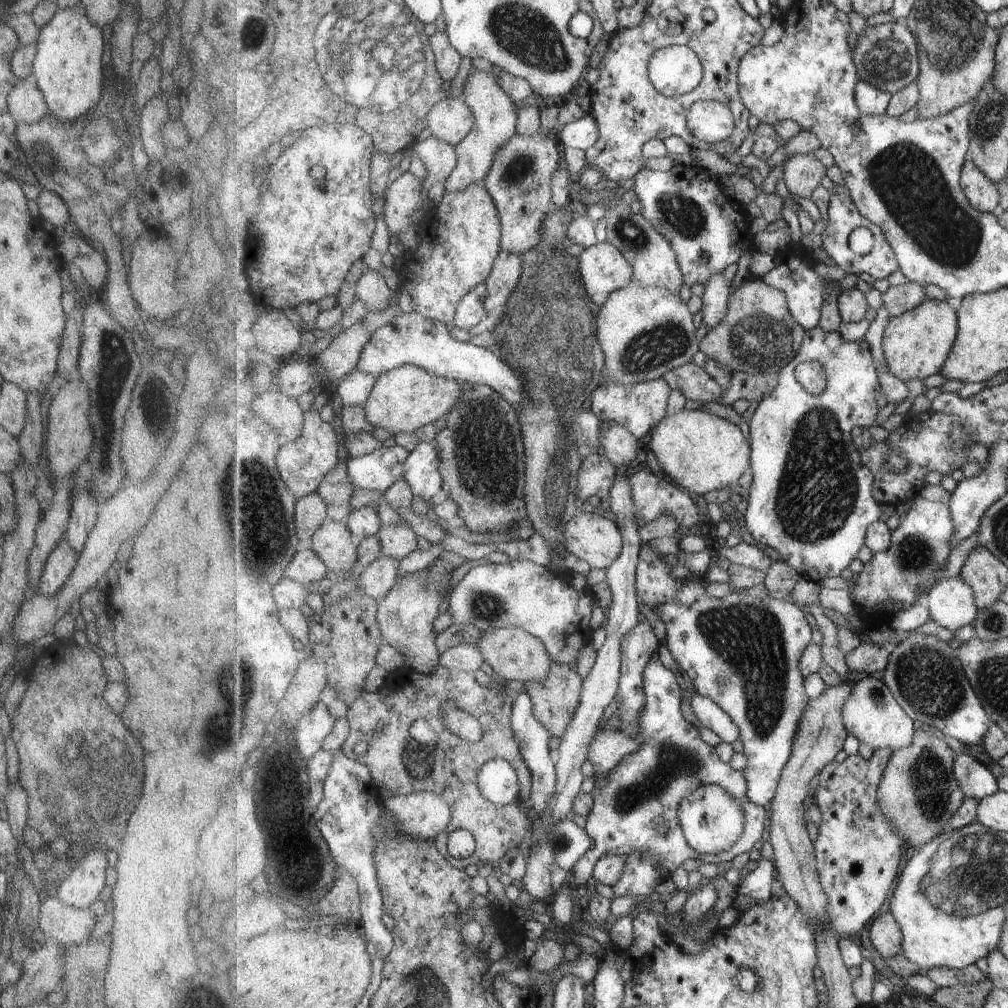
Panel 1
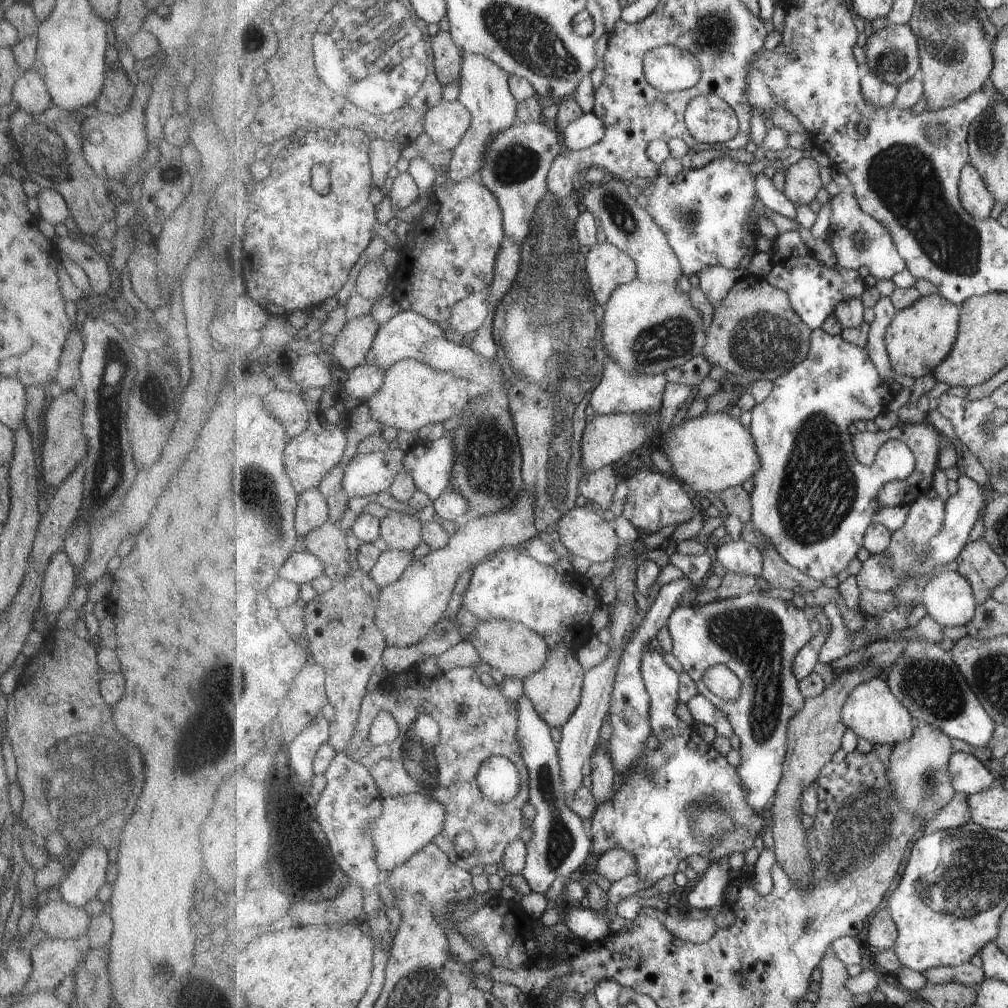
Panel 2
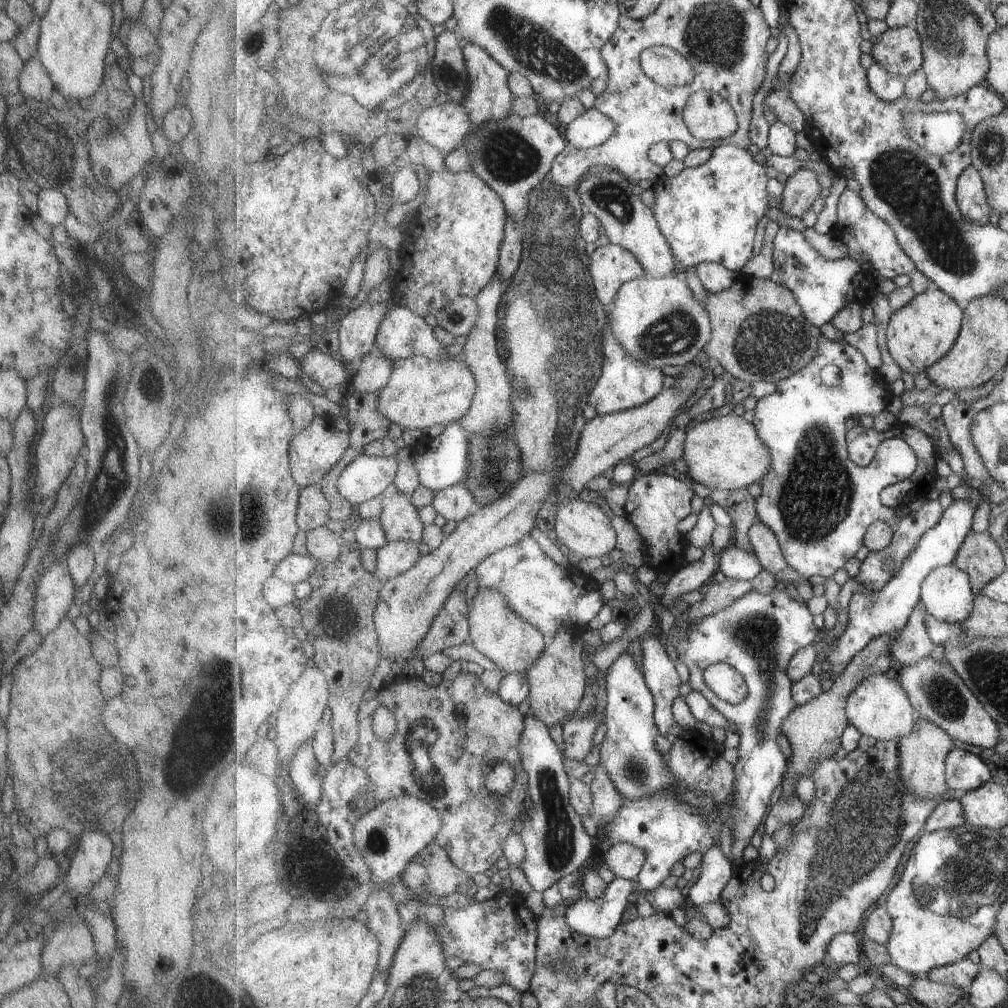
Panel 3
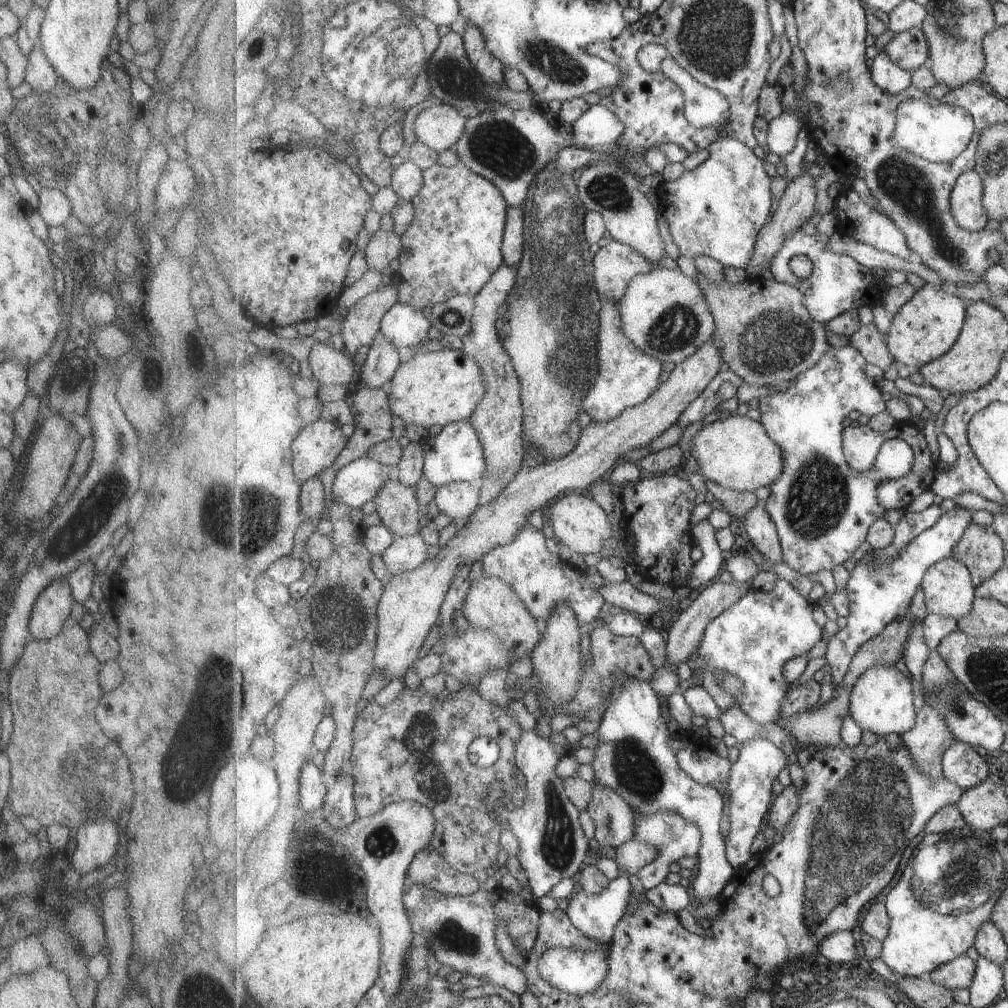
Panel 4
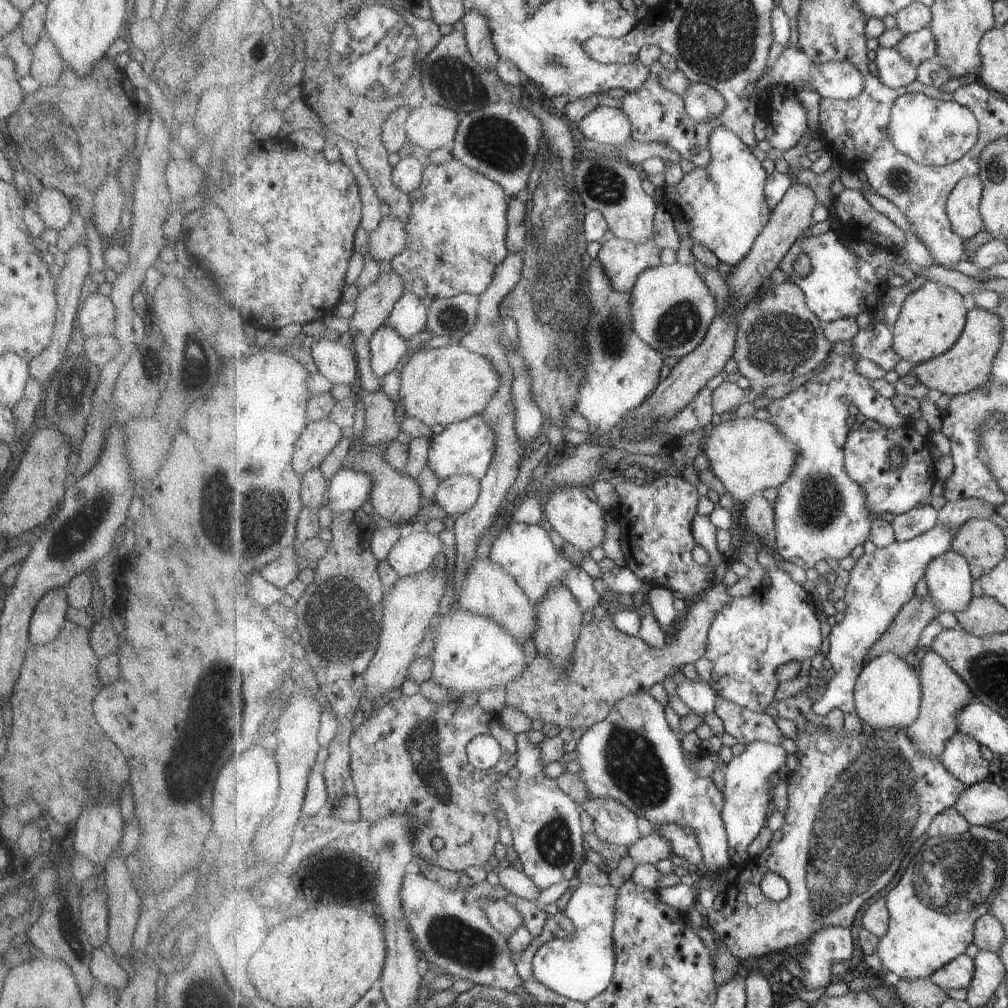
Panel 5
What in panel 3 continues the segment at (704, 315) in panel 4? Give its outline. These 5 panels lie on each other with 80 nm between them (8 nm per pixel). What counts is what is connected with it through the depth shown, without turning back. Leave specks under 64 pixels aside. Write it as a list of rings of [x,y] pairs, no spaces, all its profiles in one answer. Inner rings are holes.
[[[641,277],[628,281],[620,288],[615,302],[609,306],[608,318],[612,321],[612,332],[616,339],[624,346],[625,352],[638,361],[646,362],[656,369],[665,366],[685,367],[693,363],[696,356],[704,350],[705,345],[712,339],[712,320],[707,308],[703,308],[691,288],[685,280],[676,277],[661,277],[660,279],[650,279]]]

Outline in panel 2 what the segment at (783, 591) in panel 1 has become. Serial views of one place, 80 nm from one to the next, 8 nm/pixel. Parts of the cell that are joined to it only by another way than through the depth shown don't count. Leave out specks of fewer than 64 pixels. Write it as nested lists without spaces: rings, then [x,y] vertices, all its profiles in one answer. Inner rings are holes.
[[[763,537],[762,539],[764,539],[766,550],[762,551],[764,569],[761,576],[769,588],[783,588],[787,590],[803,586],[805,589],[814,592],[820,586],[823,586],[823,582],[811,578],[809,575],[801,572],[799,568],[789,564],[768,539]]]

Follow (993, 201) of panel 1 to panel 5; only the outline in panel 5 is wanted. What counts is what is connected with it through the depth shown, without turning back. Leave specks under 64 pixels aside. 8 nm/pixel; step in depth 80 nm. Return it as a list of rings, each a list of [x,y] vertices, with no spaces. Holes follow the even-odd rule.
[[[979,175],[960,180],[948,198],[948,215],[958,235],[967,238],[984,230],[980,204],[984,196],[984,181]]]

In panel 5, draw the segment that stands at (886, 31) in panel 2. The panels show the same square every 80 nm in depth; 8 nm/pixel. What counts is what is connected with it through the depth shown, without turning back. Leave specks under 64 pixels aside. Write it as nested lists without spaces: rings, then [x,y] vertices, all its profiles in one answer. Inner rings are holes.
[[[930,26],[904,35],[894,47],[918,67],[938,54],[938,40]]]

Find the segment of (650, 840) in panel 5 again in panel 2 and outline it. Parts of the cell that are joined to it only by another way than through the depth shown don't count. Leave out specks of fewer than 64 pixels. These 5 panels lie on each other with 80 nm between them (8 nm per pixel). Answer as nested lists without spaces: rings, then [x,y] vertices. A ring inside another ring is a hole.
[[[614,848],[598,858],[595,873],[614,883],[637,870],[638,864],[632,854],[626,850]]]

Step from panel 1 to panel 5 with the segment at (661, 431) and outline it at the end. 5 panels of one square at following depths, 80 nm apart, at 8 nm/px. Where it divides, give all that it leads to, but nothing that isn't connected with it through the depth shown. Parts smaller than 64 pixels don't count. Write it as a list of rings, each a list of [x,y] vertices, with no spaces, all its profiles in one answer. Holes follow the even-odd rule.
[[[729,416],[721,418],[714,423],[711,434],[704,442],[703,453],[710,461],[709,469],[727,487],[728,492],[734,500],[745,504],[753,495],[760,494],[767,488],[779,488],[784,485],[796,468],[796,460],[800,459],[800,447],[793,441],[785,438],[780,429],[769,422],[769,420],[759,420],[753,417],[742,419]]]

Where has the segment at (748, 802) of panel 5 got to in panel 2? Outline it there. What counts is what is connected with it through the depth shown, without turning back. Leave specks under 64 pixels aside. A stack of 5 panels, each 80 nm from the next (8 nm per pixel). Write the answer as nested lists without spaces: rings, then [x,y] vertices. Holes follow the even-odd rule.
[[[756,591],[747,593],[738,597],[726,598],[721,600],[716,600],[713,603],[704,603],[698,605],[697,602],[691,600],[691,596],[687,598],[682,604],[680,604],[669,617],[668,623],[668,632],[670,638],[672,639],[672,654],[679,660],[682,664],[683,670],[688,673],[690,678],[695,682],[697,688],[697,694],[706,696],[713,704],[717,705],[717,708],[720,708],[731,721],[733,728],[736,732],[736,735],[740,739],[740,754],[741,754],[741,764],[738,766],[738,772],[740,774],[741,780],[744,782],[746,791],[748,792],[748,801],[749,804],[758,812],[765,812],[765,808],[769,806],[769,800],[771,798],[776,798],[777,789],[780,786],[780,782],[783,776],[783,765],[785,759],[788,756],[788,730],[789,723],[792,722],[792,718],[805,706],[806,696],[799,690],[799,679],[794,673],[794,663],[796,662],[796,656],[800,654],[800,650],[806,645],[809,644],[814,639],[813,632],[811,632],[811,622],[807,620],[805,612],[803,612],[802,604],[797,600],[780,600],[776,598],[771,598],[771,596],[766,596],[763,594],[759,595]],[[723,663],[724,665],[729,666],[733,672],[741,679],[743,683],[742,695],[735,700],[725,700],[719,695],[716,695],[710,688],[705,684],[703,677],[705,673],[716,664]]]

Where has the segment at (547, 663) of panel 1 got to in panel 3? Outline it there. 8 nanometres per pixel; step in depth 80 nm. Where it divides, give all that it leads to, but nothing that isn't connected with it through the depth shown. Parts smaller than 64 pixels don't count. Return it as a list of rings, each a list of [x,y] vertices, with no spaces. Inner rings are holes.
[[[498,590],[481,591],[475,594],[468,605],[470,638],[476,650],[489,658],[506,673],[528,672],[544,653],[549,643],[536,626],[513,612]]]

